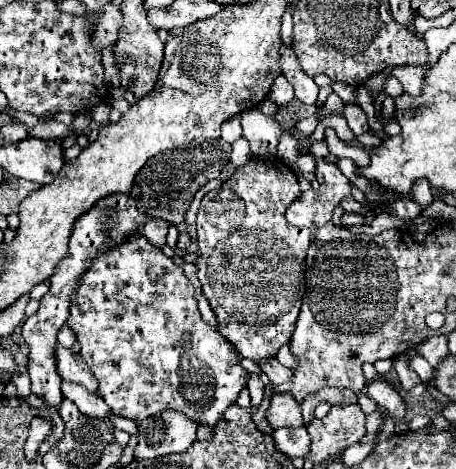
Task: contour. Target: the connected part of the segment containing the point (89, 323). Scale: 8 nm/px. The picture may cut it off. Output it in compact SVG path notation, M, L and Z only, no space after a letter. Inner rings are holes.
M134 235L124 245L94 259L72 297L68 327L80 343L82 359L100 383L98 393L118 417L140 421L160 411L176 409L200 425L216 425L224 409L236 401L238 393L248 383L248 373L232 355L234 347L202 321L194 287L182 267L166 257L162 249L150 245L144 235Z

